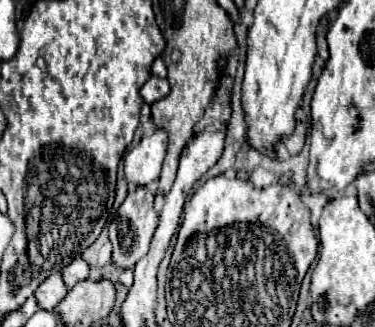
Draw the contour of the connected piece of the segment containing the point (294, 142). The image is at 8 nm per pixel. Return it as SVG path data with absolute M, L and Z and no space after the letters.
M298 108L298 110L296 110L296 130L294 130L292 136L288 136L288 138L282 140L284 146L288 148L288 152L290 152L292 156L296 156L296 154L302 152L304 140L306 140L306 128L308 128L306 114L302 112L302 108Z

